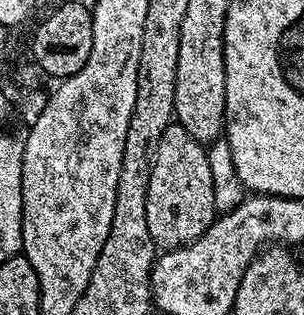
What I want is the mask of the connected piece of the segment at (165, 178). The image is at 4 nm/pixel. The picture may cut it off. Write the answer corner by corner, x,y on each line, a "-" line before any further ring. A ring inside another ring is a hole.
171,122
160,134
160,142
154,148
148,182
146,203
148,234
152,234
159,249
183,248
208,230
215,220
212,198
212,170
208,170
206,148
184,126

